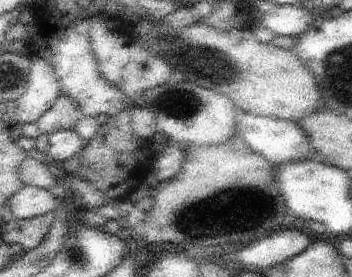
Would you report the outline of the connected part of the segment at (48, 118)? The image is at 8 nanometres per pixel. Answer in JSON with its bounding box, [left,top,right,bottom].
[37,95,82,136]

